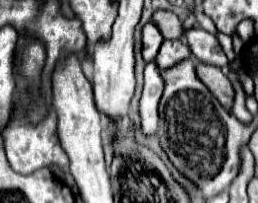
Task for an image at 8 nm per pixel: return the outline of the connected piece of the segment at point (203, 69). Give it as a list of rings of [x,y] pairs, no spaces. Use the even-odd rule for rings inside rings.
[[[198,62],[196,64],[196,76],[210,88],[210,92],[218,98],[218,102],[222,106],[226,106],[226,108],[232,106],[232,102],[234,102],[234,88],[232,88],[228,76],[220,68]]]

